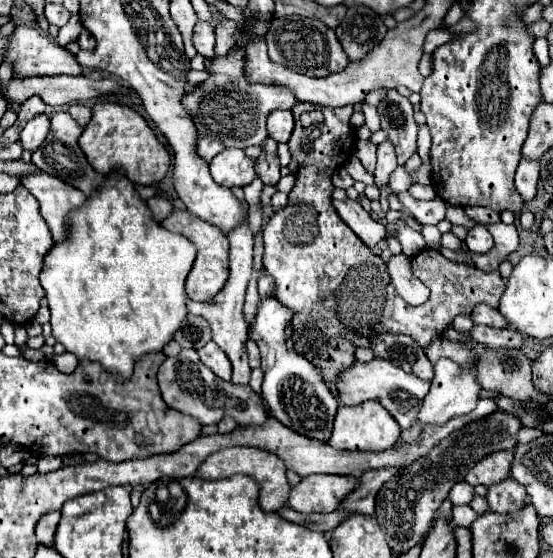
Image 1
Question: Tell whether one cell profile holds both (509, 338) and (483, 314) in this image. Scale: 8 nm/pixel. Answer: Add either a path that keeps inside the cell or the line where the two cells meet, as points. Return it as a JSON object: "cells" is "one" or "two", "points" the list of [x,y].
{"cells":"two","points":[[474,323],[486,326],[493,326],[494,328],[499,329],[506,329],[509,327]]}

